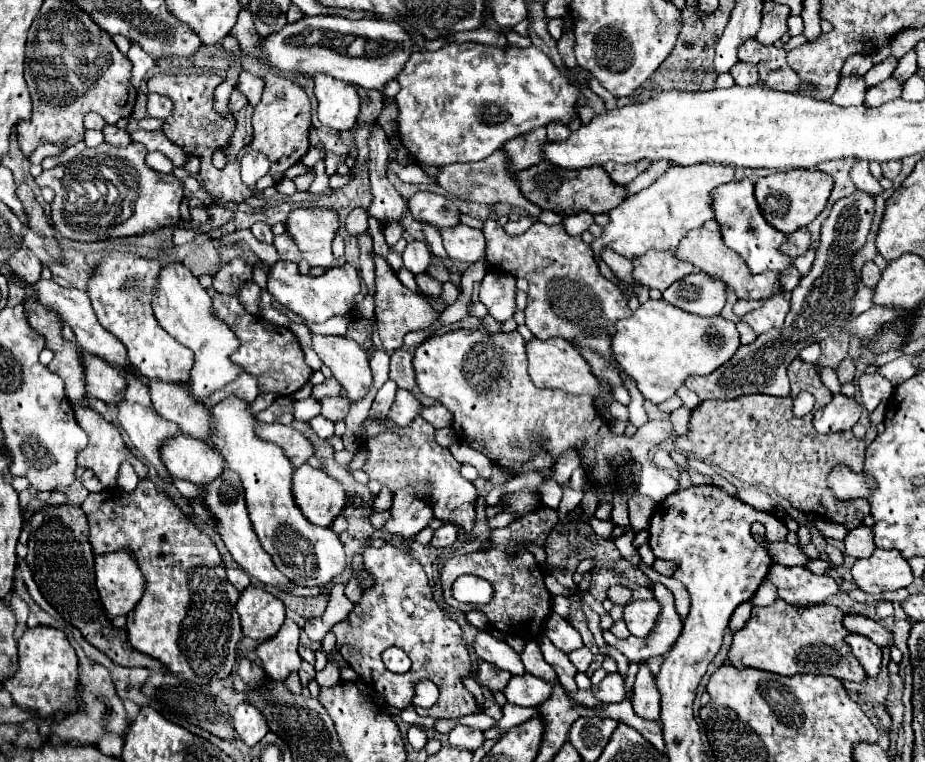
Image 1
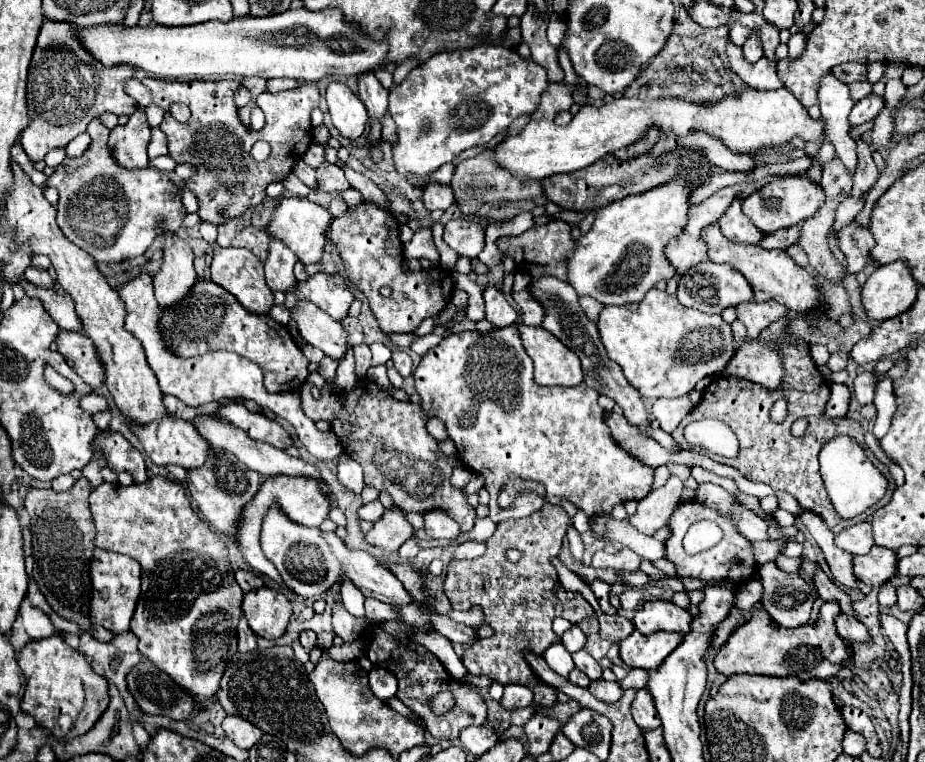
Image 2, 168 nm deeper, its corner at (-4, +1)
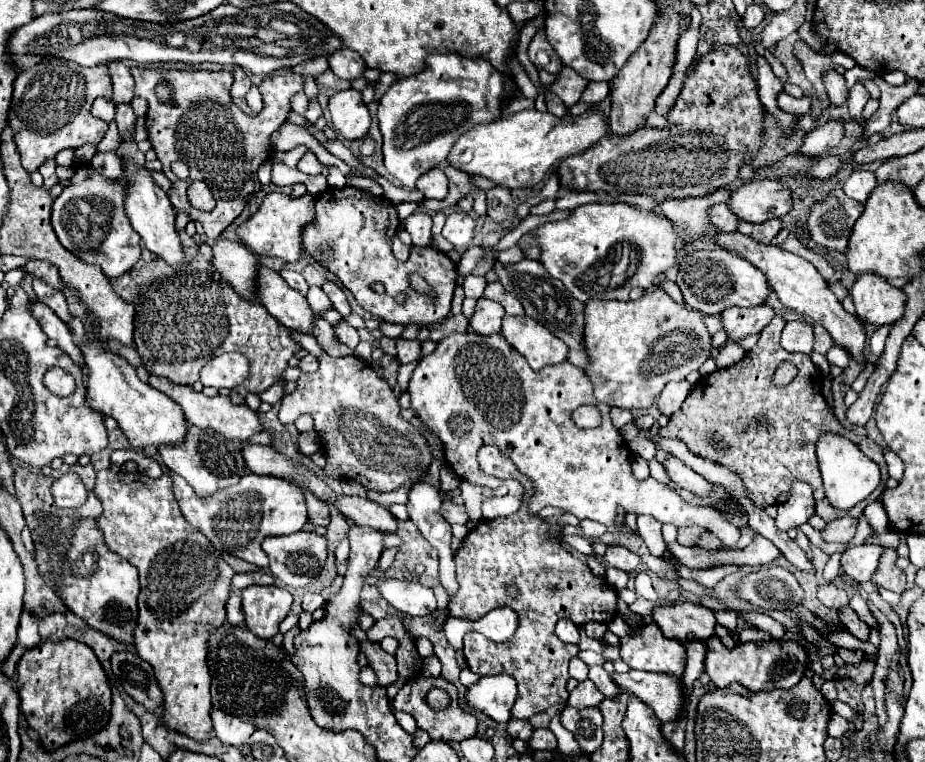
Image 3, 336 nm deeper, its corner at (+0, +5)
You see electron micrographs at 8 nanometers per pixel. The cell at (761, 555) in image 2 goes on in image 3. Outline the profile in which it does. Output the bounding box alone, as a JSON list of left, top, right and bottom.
[776,482,814,532]

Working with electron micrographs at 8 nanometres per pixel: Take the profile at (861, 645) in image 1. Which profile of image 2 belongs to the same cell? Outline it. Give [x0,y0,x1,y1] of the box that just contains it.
[836,612,870,642]

